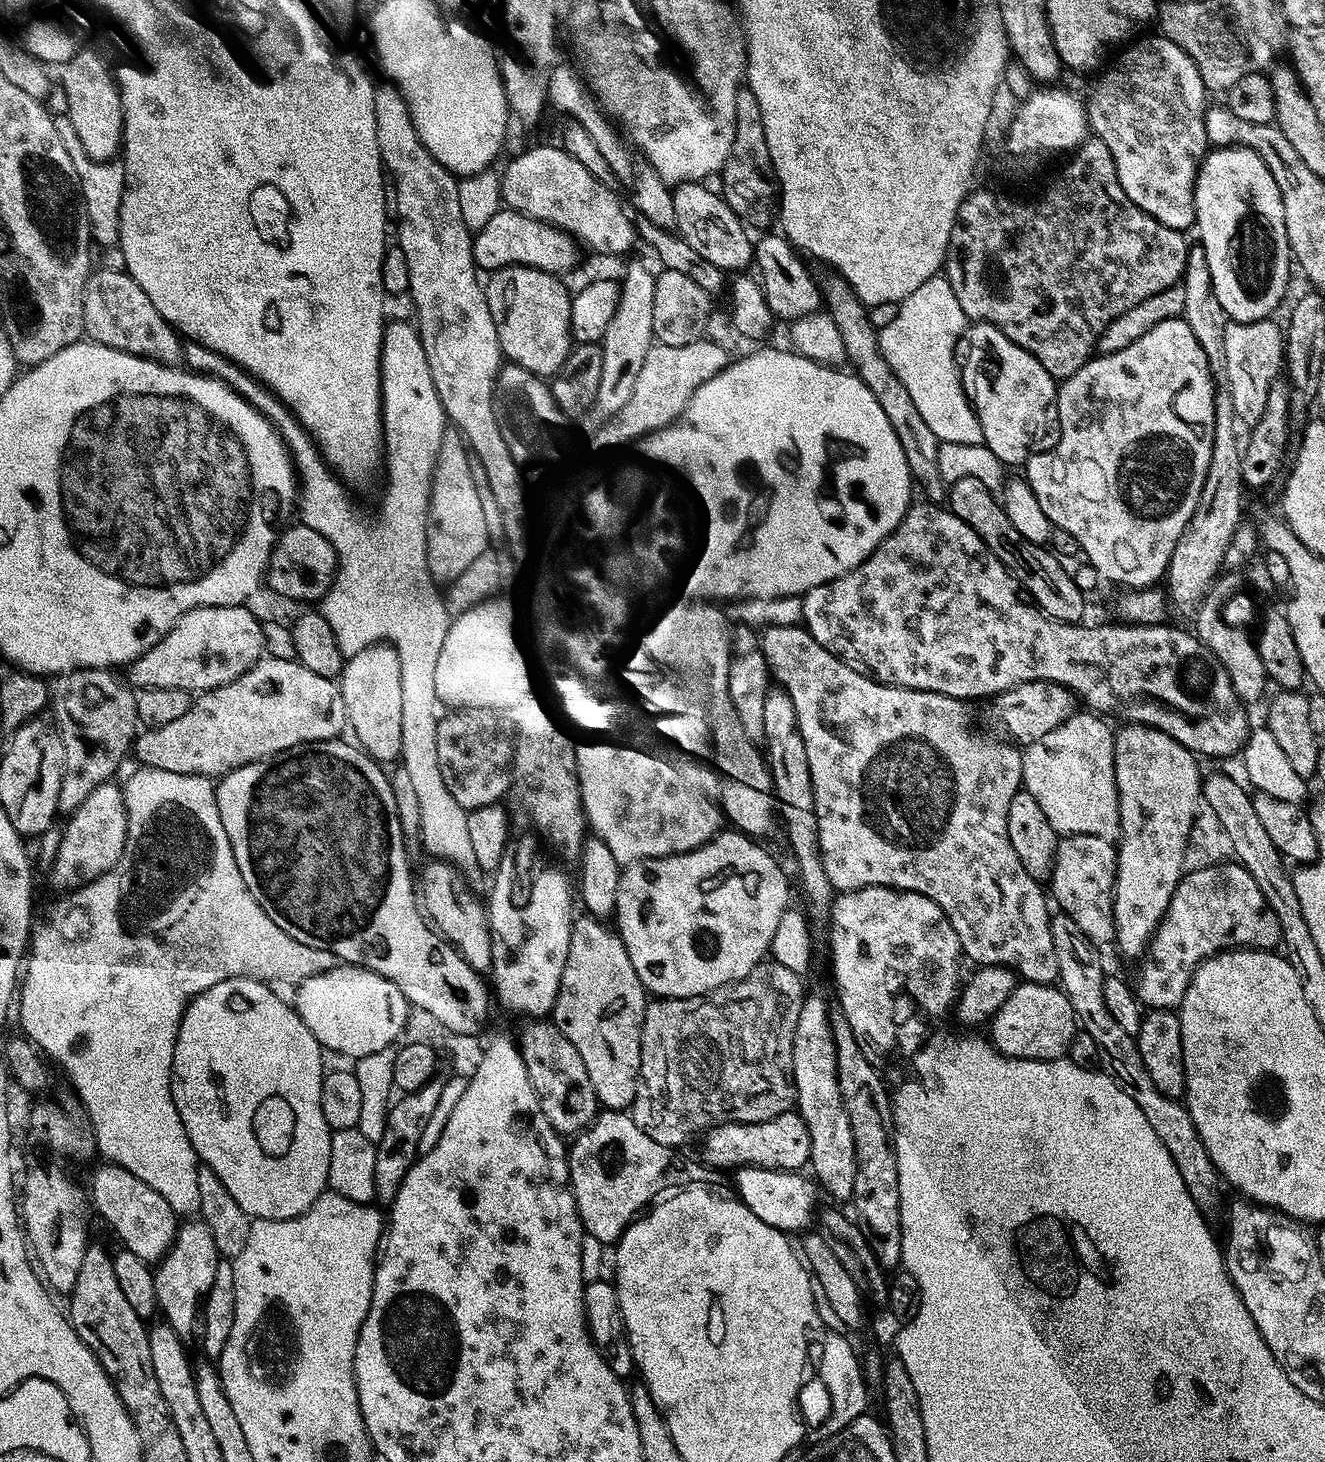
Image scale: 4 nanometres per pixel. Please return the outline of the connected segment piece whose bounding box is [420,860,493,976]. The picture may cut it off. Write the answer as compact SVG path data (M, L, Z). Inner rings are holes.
M432 860L428 863L430 864L422 874L422 888L420 887L422 906L427 917L435 926L435 929L457 947L457 951L471 966L472 971L483 976L489 975L493 968L492 934L488 930L483 915L470 914L464 908L462 902L464 896L460 892L463 879L459 869L444 861ZM432 894L436 894L436 898L432 898Z

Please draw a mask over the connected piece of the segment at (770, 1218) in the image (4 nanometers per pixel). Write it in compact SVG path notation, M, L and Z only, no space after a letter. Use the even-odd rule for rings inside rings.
M742 1168L735 1173L736 1188L740 1191L739 1199L766 1226L785 1234L800 1232L804 1234L813 1226L818 1216L816 1208L816 1192L818 1188L811 1179L803 1180L803 1175L790 1172L771 1172L765 1168Z

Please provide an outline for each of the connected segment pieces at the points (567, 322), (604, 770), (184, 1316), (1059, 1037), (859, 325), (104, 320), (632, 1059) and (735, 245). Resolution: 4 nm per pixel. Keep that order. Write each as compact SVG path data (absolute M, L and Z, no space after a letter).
M502 268L499 272L491 273L486 289L493 314L494 324L497 326L498 338L501 340L501 350L509 361L520 364L530 370L535 376L552 378L563 372L564 364L574 351L572 337L572 300L573 293L563 284L559 275L550 272L539 272L537 268Z
M614 742L579 745L576 748L576 771L591 835L605 843L622 866L637 864L640 860L660 860L663 856L681 856L711 844L725 824L724 812L720 809L722 780L715 767L707 766L693 759L688 768L684 768L684 772L688 772L688 776L684 776L684 772L660 764L660 760L648 760L648 756L636 756L636 752L619 752Z
M188 1222L179 1229L172 1251L164 1257L155 1269L154 1283L157 1290L159 1311L164 1312L166 1324L174 1329L181 1338L197 1335L202 1324L202 1305L211 1294L211 1288L218 1278L220 1251L212 1237L212 1231L203 1222Z
M1021 983L1010 1000L990 1021L997 1052L1009 1060L1062 1060L1069 1055L1078 1034L1078 1023L1070 998L1060 986Z
M833 275L833 280L826 284L826 308L834 318L838 330L842 330L844 338L844 349L848 352L848 364L853 368L855 375L860 377L864 385L878 398L878 406L886 410L886 418L890 418L890 426L900 439L902 450L906 450L908 465L913 477L920 480L928 488L936 488L942 484L940 475L940 450L942 443L926 426L922 420L922 415L918 414L918 409L914 406L914 401L910 398L910 393L906 386L895 376L886 358L880 355L880 338L877 325L872 325L869 309L863 300L857 296L848 281L843 276Z
M93 271L85 290L85 330L91 343L101 344L131 356L141 356L144 360L153 360L156 364L179 365L184 356L184 344L179 331L158 314L154 302L134 282L127 271Z
M593 918L585 919L577 919L573 926L570 956L566 961L566 970L562 974L562 986L556 999L554 1023L582 1056L599 1103L610 1111L623 1112L631 1109L638 1094L638 1086L641 1084L642 1030L644 1015L650 1000L646 995L644 983L638 978L630 962L630 954L619 935L607 923Z
M701 183L681 184L673 191L673 200L675 213L677 214L676 232L686 241L694 251L706 262L718 266L725 274L740 272L743 268L753 267L754 256L752 260L752 240L748 237L749 229L743 220L738 219L734 210L725 202L723 195L715 196L714 193L706 190L706 186Z

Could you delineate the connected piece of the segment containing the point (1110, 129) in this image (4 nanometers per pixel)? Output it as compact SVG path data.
M1157 38L1158 40L1144 40L1141 42L1141 44L1136 44L1133 43L1131 45L1131 47L1133 46L1132 49L1129 50L1129 52L1124 52L1121 51L1119 53L1119 55L1117 55L1115 57L1116 60L1116 65L1113 66L1113 64L1111 66L1105 67L1103 69L1103 71L1101 71L1099 73L1099 75L1097 75L1095 77L1095 79L1093 79L1092 81L1096 80L1093 82L1092 84L1092 89L1089 90L1088 92L1088 100L1086 99L1086 115L1088 118L1088 123L1090 125L1091 131L1094 133L1095 139L1097 140L1101 140L1102 142L1106 142L1106 146L1108 146L1110 148L1110 154L1113 155L1113 160L1114 160L1114 166L1117 167L1117 178L1118 178L1118 182L1120 182L1122 184L1122 189L1126 192L1126 195L1128 198L1130 198L1130 201L1134 202L1134 204L1136 204L1136 206L1140 207L1141 210L1145 211L1146 214L1148 215L1152 215L1154 219L1156 219L1158 222L1164 224L1164 226L1168 226L1170 227L1170 229L1172 230L1176 230L1178 232L1182 232L1182 233L1187 233L1189 231L1188 228L1195 229L1197 227L1197 218L1196 218L1196 200L1195 200L1195 192L1196 192L1196 180L1199 178L1199 172L1200 172L1200 167L1201 164L1203 164L1205 157L1208 156L1209 152L1210 152L1210 145L1208 143L1208 139L1207 137L1202 134L1202 128L1201 128L1201 124L1202 124L1202 120L1201 117L1198 116L1196 117L1196 112L1194 109L1192 108L1188 108L1185 110L1185 112L1183 112L1183 108L1184 108L1184 100L1183 100L1183 96L1184 96L1184 92L1182 89L1180 89L1180 68L1178 65L1176 65L1176 60L1181 60L1183 61L1185 59L1185 55L1184 52L1181 48L1181 45L1179 43L1176 43L1174 41L1170 41L1168 39L1165 38Z

